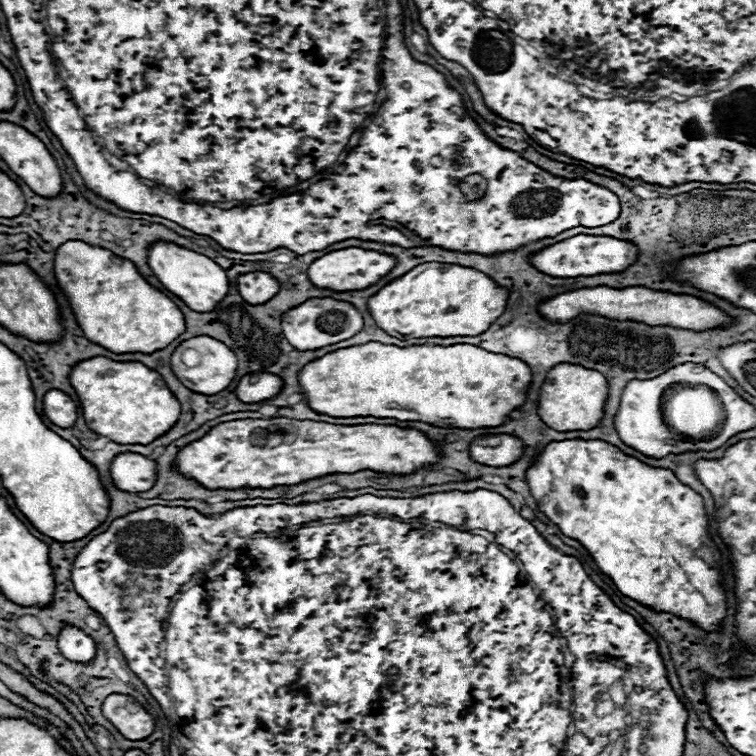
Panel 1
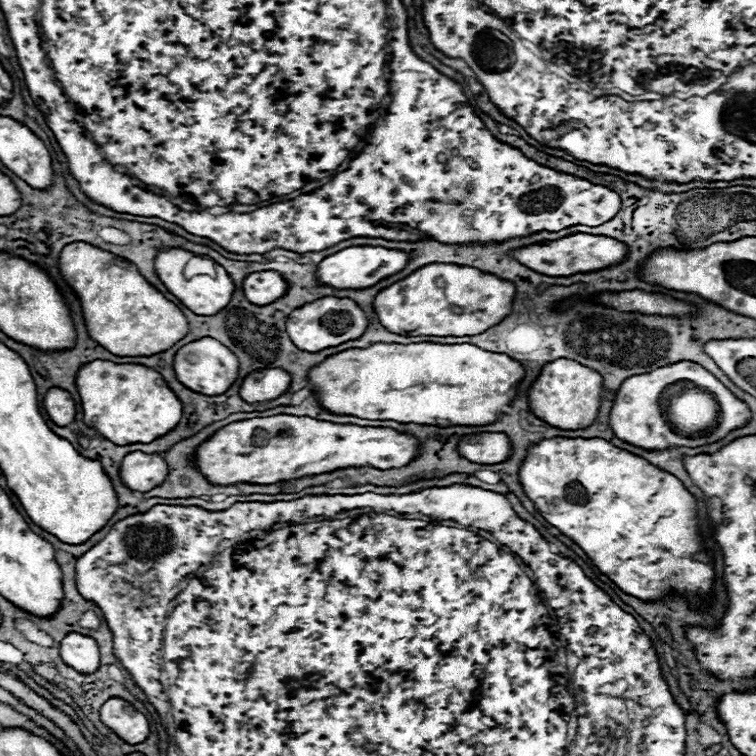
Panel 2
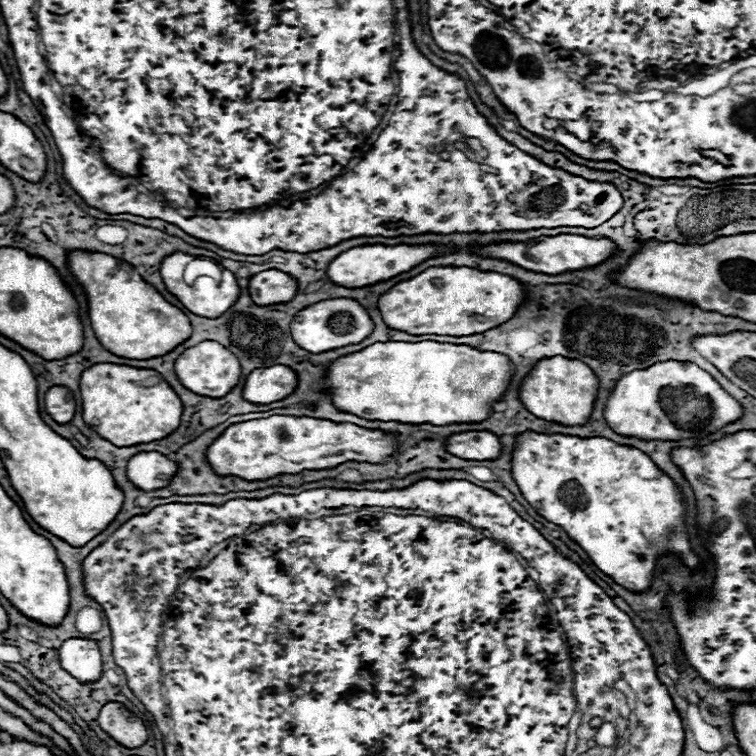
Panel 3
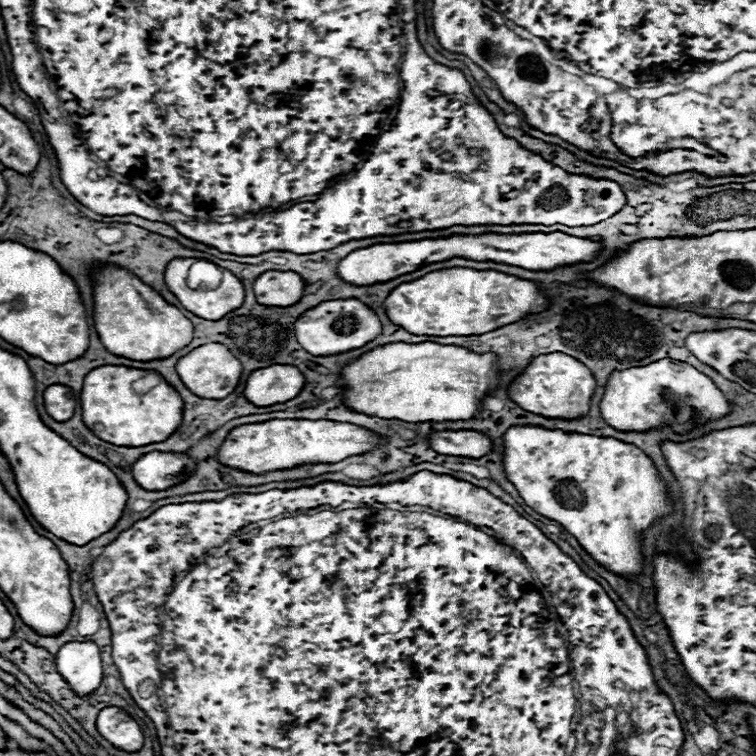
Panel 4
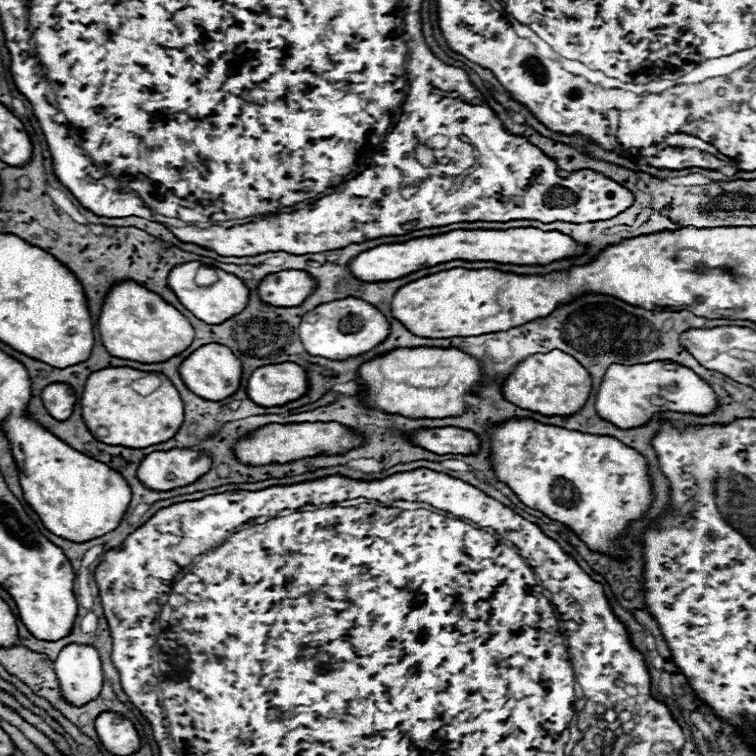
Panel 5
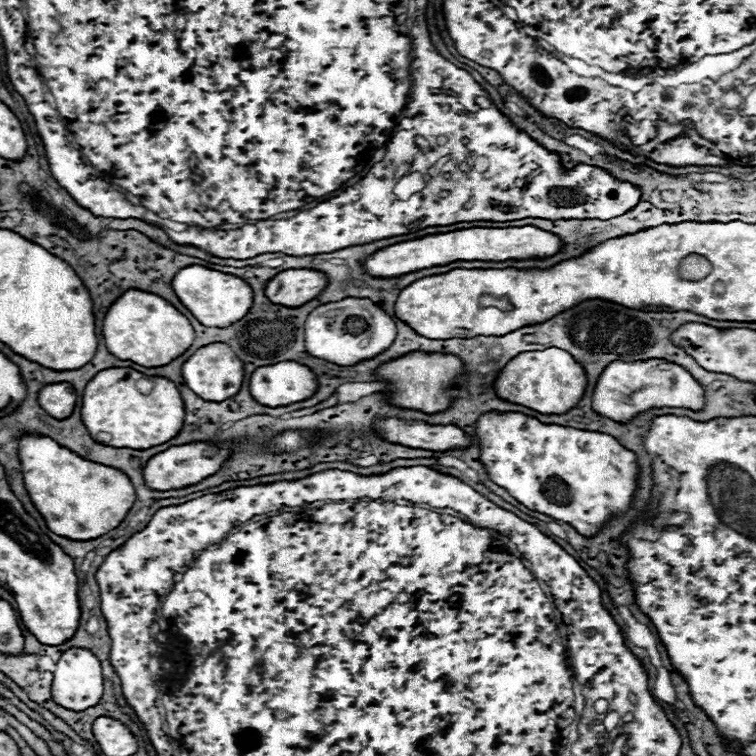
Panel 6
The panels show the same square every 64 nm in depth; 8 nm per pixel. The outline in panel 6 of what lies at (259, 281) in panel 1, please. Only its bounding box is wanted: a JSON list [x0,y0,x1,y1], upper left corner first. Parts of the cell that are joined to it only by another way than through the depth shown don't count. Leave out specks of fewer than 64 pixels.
[266,268,328,308]

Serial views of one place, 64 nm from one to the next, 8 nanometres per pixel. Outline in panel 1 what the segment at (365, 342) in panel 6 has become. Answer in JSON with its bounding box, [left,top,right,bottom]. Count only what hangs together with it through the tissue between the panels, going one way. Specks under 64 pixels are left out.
[282,298,364,350]

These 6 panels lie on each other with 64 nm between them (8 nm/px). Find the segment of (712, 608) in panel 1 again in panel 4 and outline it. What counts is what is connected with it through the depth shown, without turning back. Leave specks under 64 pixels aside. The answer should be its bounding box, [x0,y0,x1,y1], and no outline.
[502,426,672,578]

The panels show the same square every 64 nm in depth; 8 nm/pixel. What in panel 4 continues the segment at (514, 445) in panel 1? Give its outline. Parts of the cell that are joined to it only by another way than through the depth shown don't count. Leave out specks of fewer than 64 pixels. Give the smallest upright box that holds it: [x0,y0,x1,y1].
[430,430,490,458]

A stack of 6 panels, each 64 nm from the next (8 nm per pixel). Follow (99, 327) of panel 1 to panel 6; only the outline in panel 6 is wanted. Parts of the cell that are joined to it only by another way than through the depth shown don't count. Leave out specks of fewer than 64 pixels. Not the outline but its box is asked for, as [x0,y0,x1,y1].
[102,292,194,366]

